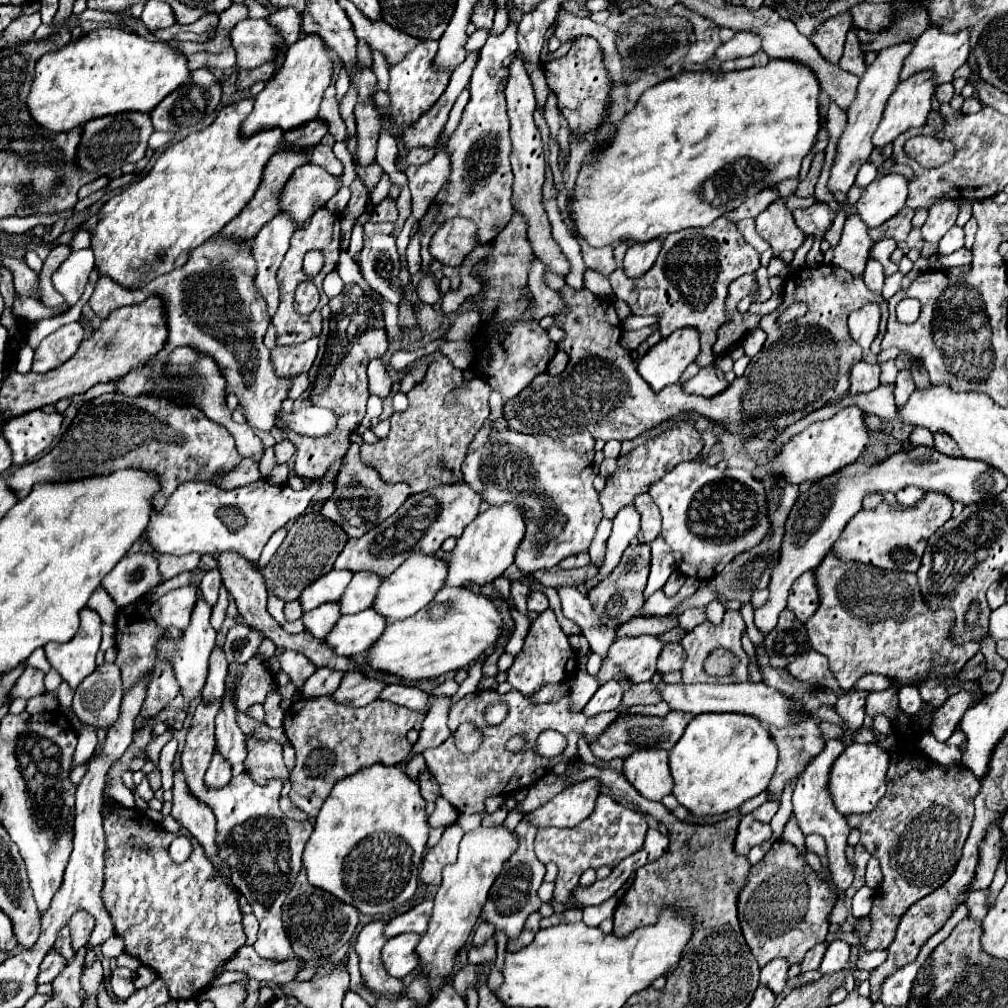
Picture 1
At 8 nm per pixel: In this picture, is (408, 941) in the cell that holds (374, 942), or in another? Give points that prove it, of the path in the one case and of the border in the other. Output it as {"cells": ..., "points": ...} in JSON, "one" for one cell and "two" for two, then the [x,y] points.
{"cells":"two","points":[[388,939],[385,948],[382,950],[382,960],[384,961],[384,964],[386,965],[386,970],[390,973],[390,976],[401,979]]}

